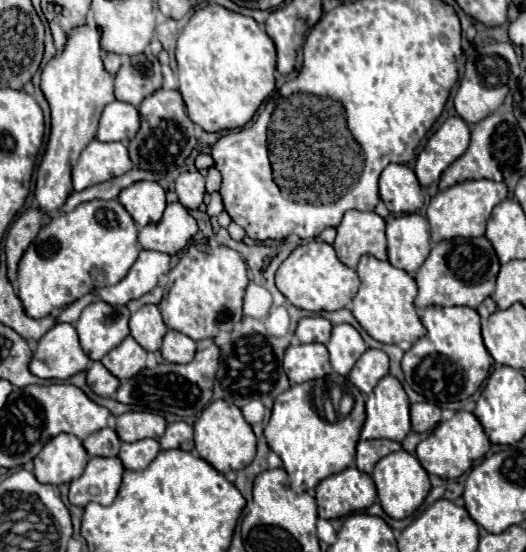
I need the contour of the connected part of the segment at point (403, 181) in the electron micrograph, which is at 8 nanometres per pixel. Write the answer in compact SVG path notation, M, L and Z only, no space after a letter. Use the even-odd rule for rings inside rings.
M390 163L380 175L380 199L394 215L416 213L424 203L416 173L406 165Z

